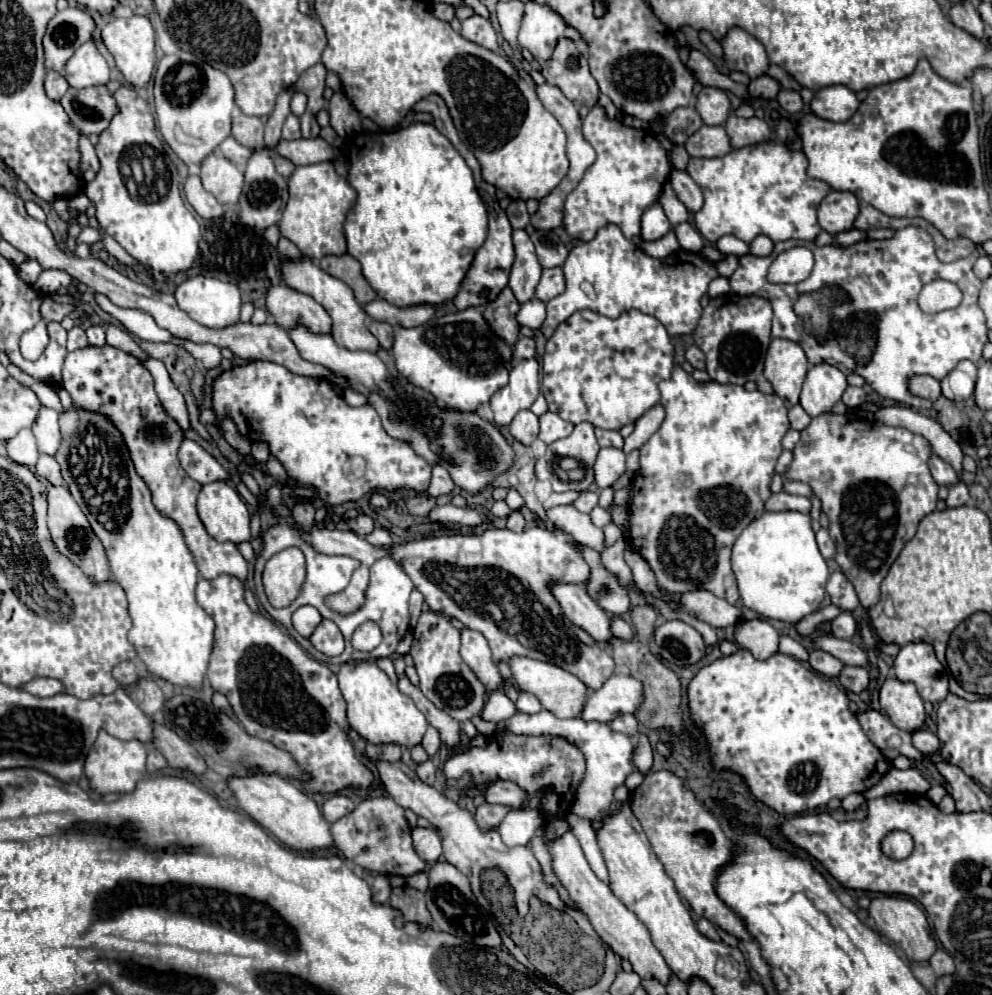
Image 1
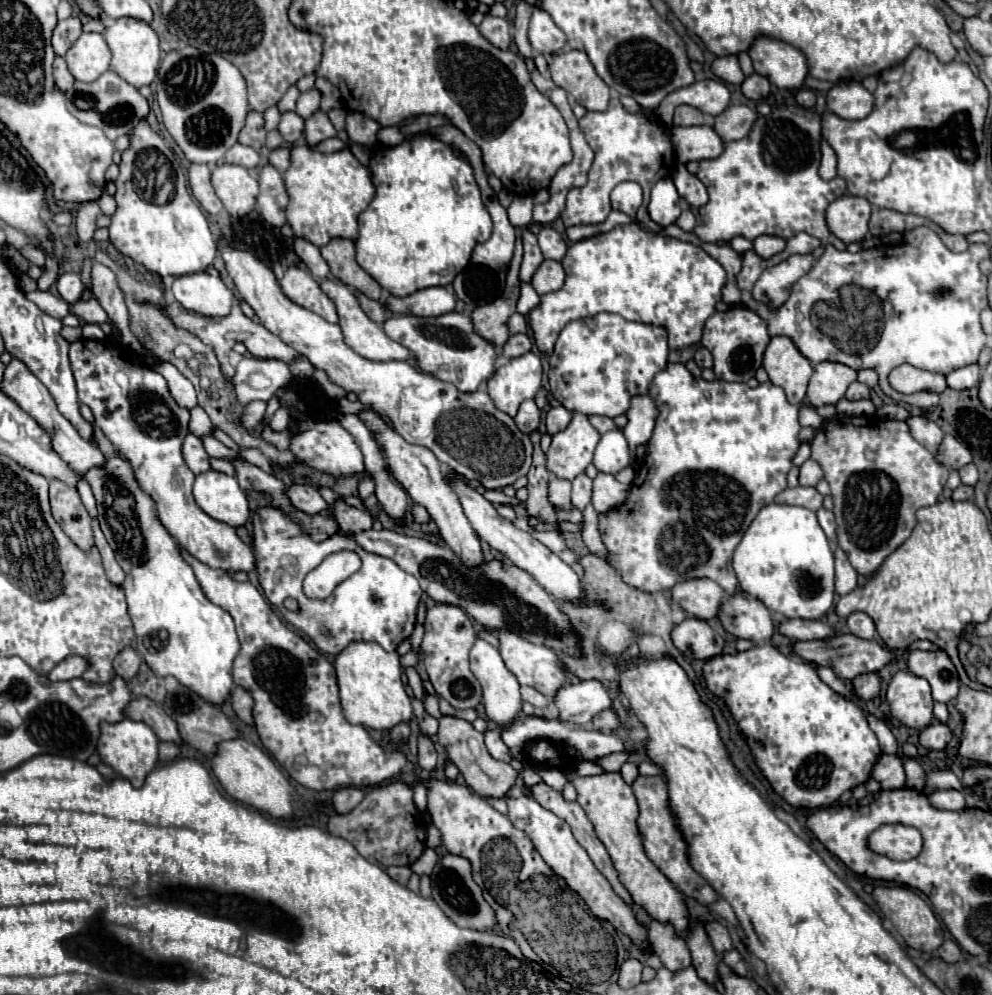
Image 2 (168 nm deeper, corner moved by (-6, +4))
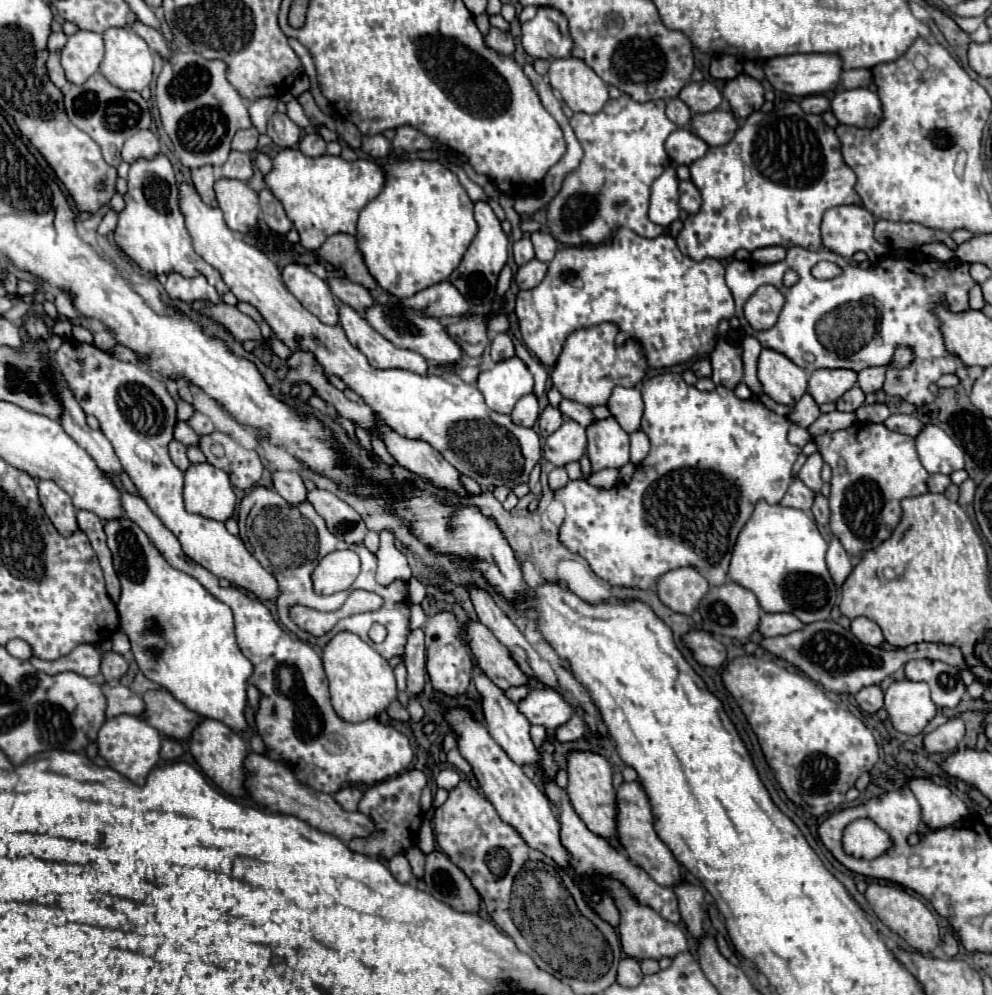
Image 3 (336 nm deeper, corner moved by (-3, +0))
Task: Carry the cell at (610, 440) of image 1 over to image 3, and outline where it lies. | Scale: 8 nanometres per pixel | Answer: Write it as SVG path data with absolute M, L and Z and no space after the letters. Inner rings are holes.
M567 398L561 400L559 410L561 410L567 418L579 422L581 426L589 426L589 424L595 420L595 416L591 414L591 410L589 410L587 406L583 406L583 404L579 404L579 402L573 402L573 400L567 400Z

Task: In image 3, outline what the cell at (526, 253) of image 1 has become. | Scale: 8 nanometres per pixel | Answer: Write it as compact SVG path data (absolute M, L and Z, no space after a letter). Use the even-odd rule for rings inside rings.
M521 238L521 240L513 242L513 258L515 258L517 266L527 264L529 260L535 258L535 250L533 250L533 244L529 238Z

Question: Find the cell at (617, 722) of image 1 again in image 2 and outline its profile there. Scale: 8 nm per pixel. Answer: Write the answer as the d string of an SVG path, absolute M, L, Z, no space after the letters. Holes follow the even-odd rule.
M604 710L594 718L594 728L602 730L602 732L614 732L620 728L620 718L616 714L616 710Z

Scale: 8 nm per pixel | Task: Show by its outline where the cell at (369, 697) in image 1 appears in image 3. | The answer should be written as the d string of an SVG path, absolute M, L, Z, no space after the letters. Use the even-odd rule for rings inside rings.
M351 632L335 634L335 638L331 638L331 642L321 648L321 662L329 680L331 704L335 712L347 722L363 722L367 718L375 718L397 698L395 676L389 662Z

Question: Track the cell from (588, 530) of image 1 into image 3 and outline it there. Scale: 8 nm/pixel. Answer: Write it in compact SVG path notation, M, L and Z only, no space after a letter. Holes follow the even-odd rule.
M553 468L553 470L549 472L549 488L551 488L551 490L563 488L563 486L567 484L567 480L569 480L569 476L567 476L565 468Z

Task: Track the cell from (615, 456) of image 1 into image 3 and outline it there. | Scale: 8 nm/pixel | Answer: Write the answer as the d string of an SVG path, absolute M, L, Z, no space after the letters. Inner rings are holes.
M609 416L587 426L587 446L593 472L603 468L621 468L629 462L629 434Z

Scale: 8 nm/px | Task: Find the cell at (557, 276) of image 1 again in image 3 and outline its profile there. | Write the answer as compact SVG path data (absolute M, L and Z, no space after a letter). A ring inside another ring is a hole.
M533 258L531 262L519 266L515 274L515 284L519 286L519 290L531 290L545 278L545 274L547 274L547 264Z

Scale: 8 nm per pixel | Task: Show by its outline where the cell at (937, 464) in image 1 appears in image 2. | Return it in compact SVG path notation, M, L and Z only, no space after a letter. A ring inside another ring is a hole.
M912 416L910 420L906 420L908 426L910 426L910 432L912 436L922 444L926 446L926 450L930 450L934 456L938 454L938 446L942 444L942 438L944 438L944 432L928 418L924 416Z

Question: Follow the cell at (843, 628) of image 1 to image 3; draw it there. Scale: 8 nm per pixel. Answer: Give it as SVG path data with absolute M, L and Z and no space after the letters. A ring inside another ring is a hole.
M855 618L851 622L851 632L863 642L863 644L869 644L869 646L881 646L883 644L883 632L881 628L869 620L869 618Z

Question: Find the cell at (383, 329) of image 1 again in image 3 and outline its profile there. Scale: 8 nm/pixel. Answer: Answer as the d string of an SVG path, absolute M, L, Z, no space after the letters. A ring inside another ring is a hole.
M329 278L327 286L339 302L351 306L359 314L363 314L365 308L369 308L373 304L373 298L367 292L367 288L359 286L357 282L351 282L347 278Z

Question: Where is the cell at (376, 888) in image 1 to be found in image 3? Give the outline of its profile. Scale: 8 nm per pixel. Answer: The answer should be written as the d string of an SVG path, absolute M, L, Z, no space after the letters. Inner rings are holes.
M397 854L389 860L389 870L391 874L399 880L399 882L413 882L413 872L411 872L411 866L407 862L407 858L403 854Z

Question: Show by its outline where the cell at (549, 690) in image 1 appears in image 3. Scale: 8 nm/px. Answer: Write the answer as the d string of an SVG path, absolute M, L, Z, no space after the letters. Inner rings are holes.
M469 622L465 632L479 668L487 674L487 678L491 678L491 682L495 682L501 690L527 684L527 676L519 670L509 650L493 636L487 626L481 622Z

